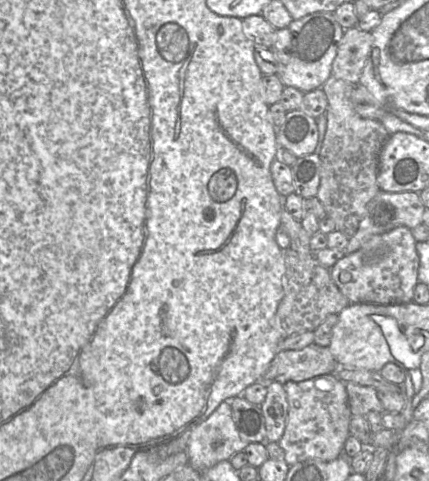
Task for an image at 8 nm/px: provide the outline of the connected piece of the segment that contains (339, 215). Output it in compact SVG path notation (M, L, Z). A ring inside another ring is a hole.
M333 75L322 86L328 100L326 110L327 129L320 150L321 181L315 197L321 201L327 216L334 220L336 229L343 232L348 238L357 231L364 218L369 202L380 191L377 178L382 150L390 134L380 120L361 117L353 108L351 91L354 84L350 84Z

